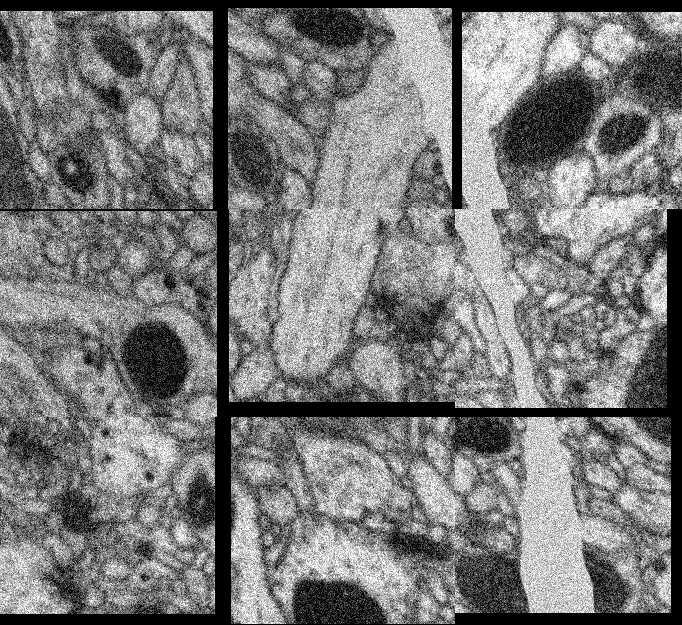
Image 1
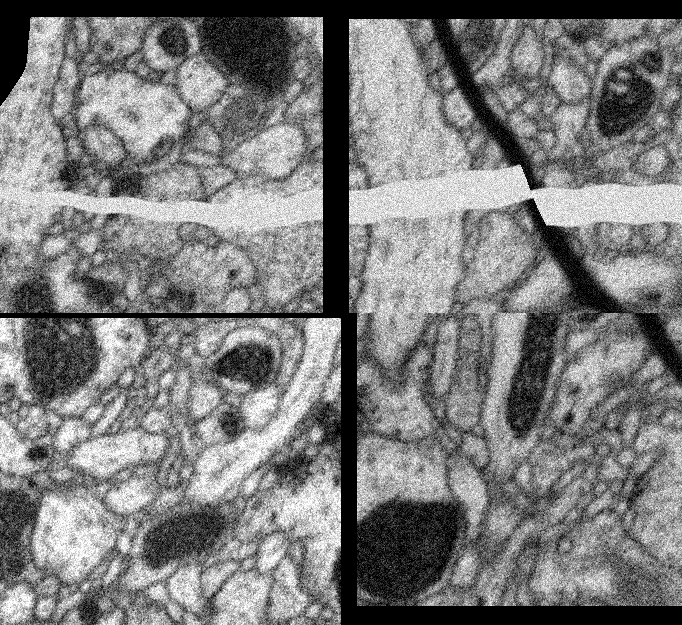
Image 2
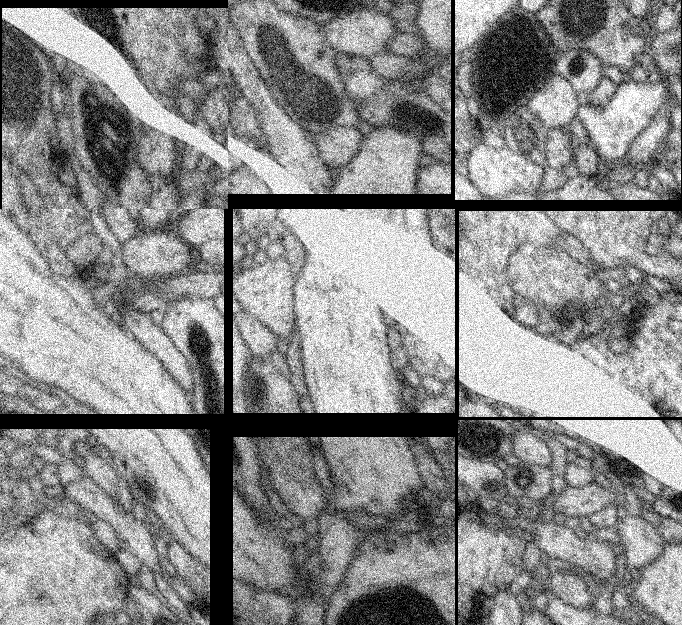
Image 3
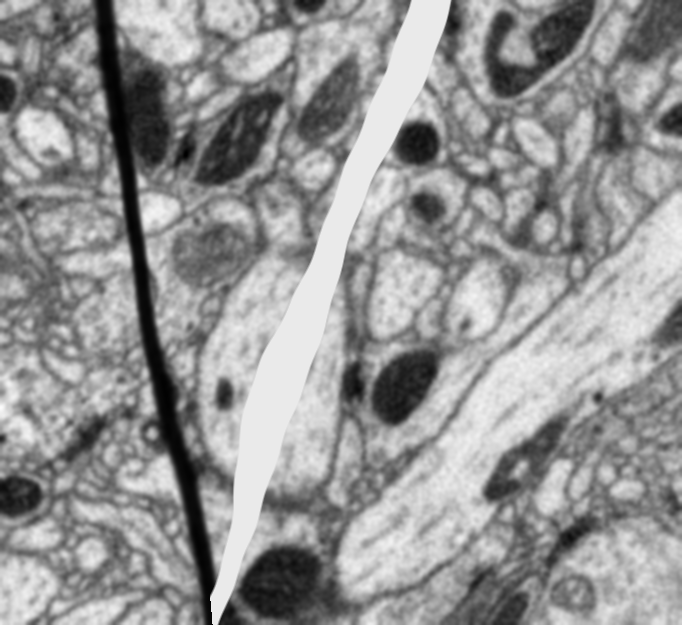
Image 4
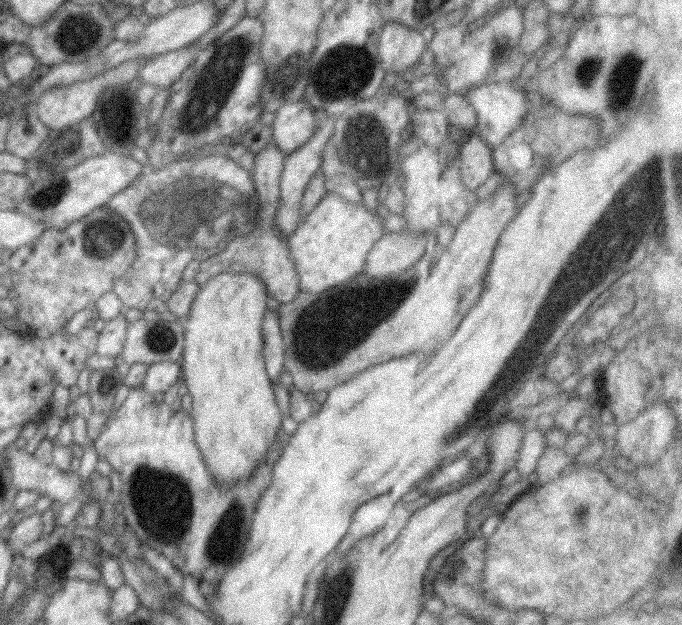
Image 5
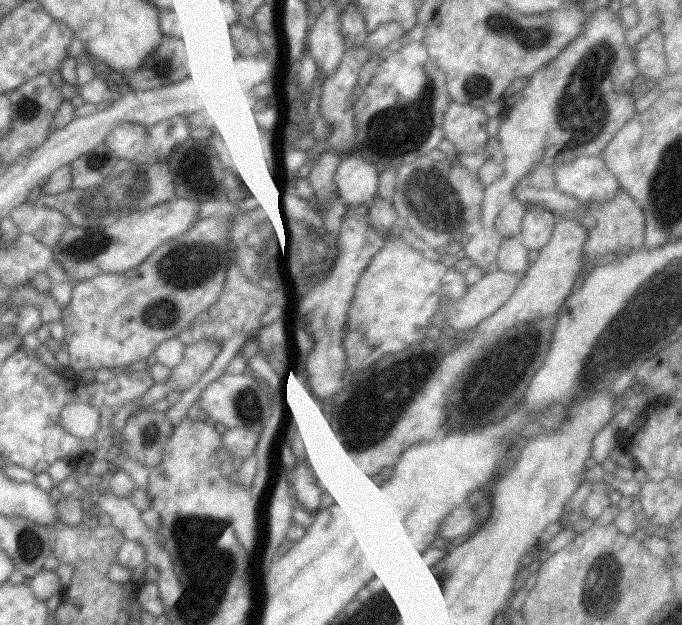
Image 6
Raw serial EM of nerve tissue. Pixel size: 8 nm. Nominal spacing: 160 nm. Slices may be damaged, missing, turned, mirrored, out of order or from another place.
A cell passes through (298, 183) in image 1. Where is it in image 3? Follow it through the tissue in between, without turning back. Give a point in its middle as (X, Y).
(340, 143)

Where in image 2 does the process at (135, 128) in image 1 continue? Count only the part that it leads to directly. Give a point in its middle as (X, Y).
(570, 83)

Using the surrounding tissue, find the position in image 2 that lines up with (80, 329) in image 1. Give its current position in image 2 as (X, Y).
(630, 301)

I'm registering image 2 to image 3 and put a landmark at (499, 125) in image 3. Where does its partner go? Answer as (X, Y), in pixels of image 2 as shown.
(259, 111)

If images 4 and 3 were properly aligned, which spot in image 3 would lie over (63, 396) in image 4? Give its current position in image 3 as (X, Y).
(645, 371)

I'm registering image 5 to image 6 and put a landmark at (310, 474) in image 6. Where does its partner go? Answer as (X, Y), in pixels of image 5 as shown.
(285, 384)

